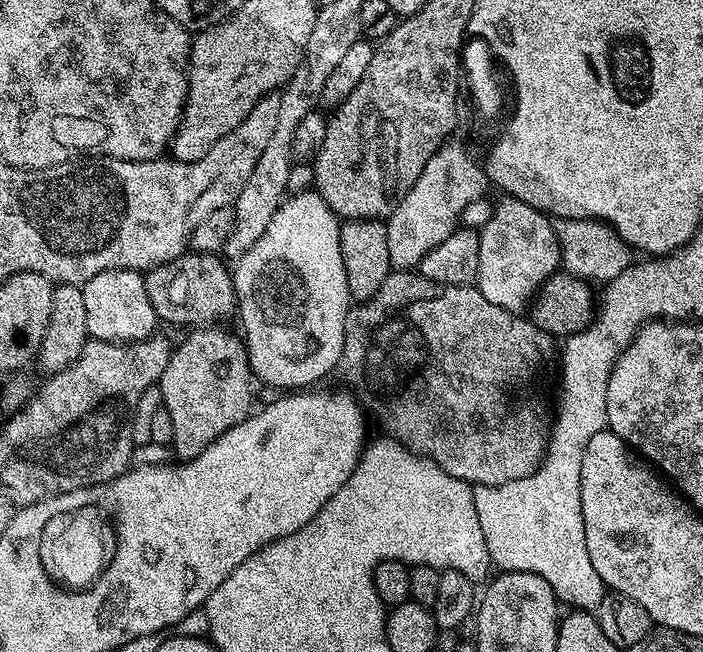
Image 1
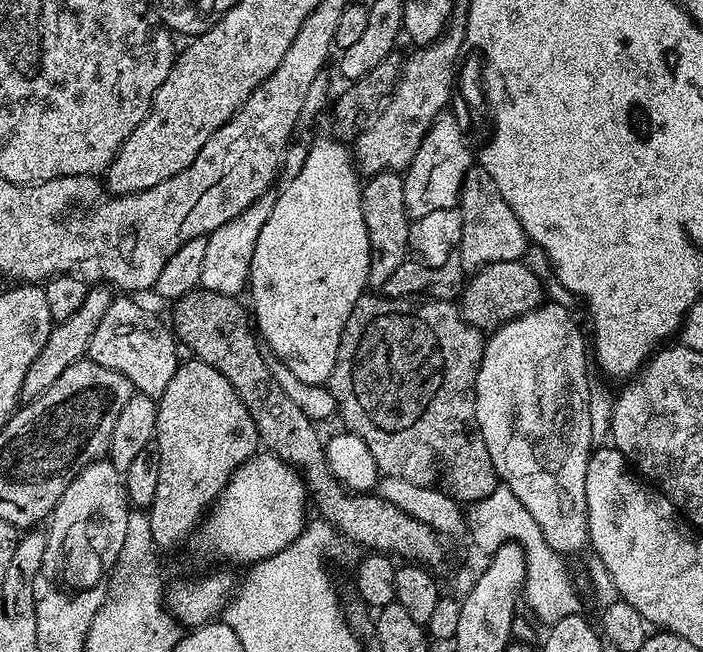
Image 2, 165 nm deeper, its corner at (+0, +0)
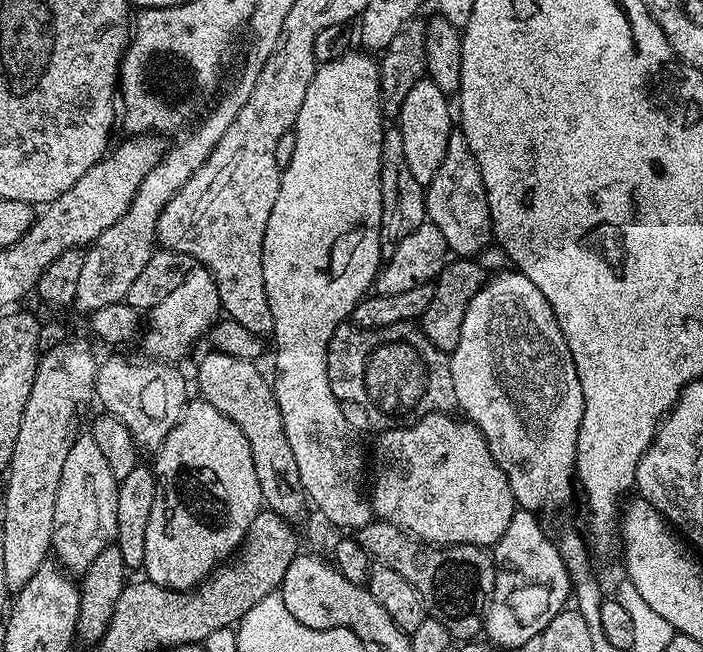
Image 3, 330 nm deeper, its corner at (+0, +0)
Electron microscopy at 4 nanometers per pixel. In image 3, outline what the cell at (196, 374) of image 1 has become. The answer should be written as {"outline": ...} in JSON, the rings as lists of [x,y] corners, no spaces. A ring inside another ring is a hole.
{"outline":[[[203,398],[189,399],[188,405],[184,407],[184,413],[180,415],[180,421],[170,430],[170,434],[166,434],[166,442],[162,442],[159,452],[155,453],[154,460],[156,460],[156,464],[154,463],[156,493],[154,507],[150,509],[150,523],[146,525],[146,554],[142,572],[147,579],[153,580],[158,586],[175,592],[186,592],[209,579],[212,573],[244,543],[246,534],[250,530],[250,522],[254,522],[254,518],[262,510],[264,502],[262,490],[258,490],[258,476],[254,474],[254,458],[250,454],[250,444],[246,442],[246,436],[242,434],[242,430],[238,430],[238,426],[234,426],[234,422],[230,422],[230,418],[226,418]]]}

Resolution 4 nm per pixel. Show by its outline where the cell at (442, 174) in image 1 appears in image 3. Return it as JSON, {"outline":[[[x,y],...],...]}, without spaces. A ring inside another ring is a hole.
{"outline":[[[425,78],[414,86],[414,90],[410,90],[410,94],[406,94],[406,102],[402,102],[400,107],[398,127],[406,162],[410,166],[410,174],[414,174],[416,181],[425,186],[432,181],[434,174],[438,174],[438,166],[442,166],[448,139],[454,130],[454,112],[448,109],[448,100],[445,92]]]}

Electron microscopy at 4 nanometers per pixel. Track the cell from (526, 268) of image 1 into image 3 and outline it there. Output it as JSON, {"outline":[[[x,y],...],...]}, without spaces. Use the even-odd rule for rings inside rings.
{"outline":[[[453,130],[450,134],[446,156],[442,158],[442,166],[438,166],[438,174],[434,174],[434,178],[426,186],[424,210],[430,223],[438,226],[438,230],[442,230],[442,238],[446,238],[446,246],[453,257],[476,258],[485,247],[493,243],[492,219],[482,182],[482,170],[478,170],[478,162],[466,142],[464,133],[459,130]]]}

